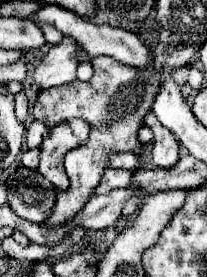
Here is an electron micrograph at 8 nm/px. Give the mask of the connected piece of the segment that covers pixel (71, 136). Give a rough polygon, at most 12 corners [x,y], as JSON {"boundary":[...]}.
{"boundary":[[71,118],[51,128],[41,144],[39,172],[67,188],[63,156],[87,140],[85,120]]}

